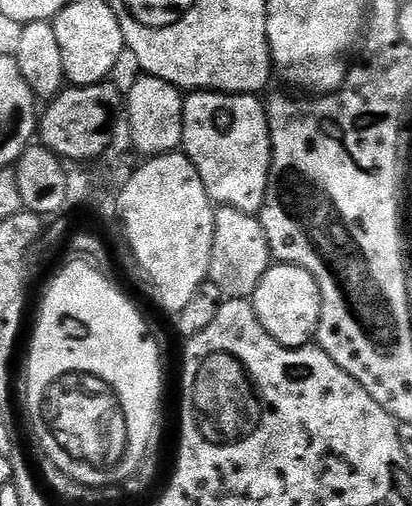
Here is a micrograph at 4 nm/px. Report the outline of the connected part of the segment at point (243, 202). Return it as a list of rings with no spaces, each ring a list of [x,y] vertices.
[[[190,92],[185,97],[181,136],[183,152],[199,171],[209,200],[254,215],[265,206],[271,167],[269,120],[261,99],[247,93]]]

